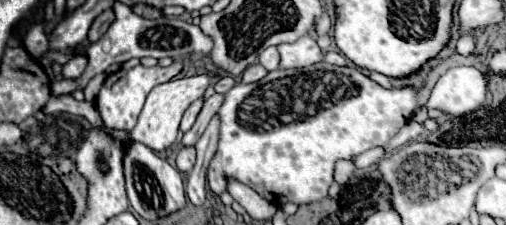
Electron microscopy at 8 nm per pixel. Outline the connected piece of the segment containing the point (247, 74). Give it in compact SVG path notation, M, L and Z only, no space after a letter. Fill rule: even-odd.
M252 64L248 66L244 72L242 72L242 82L248 84L248 82L258 82L262 80L262 76L266 76L266 70L260 66L260 64Z

